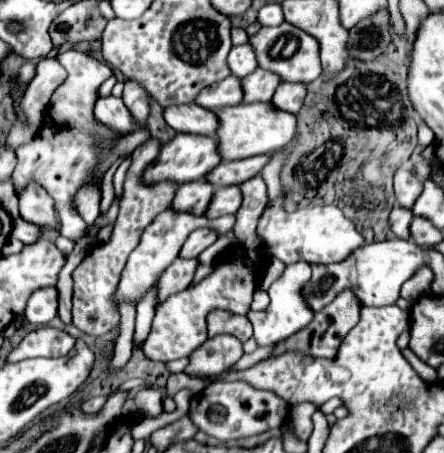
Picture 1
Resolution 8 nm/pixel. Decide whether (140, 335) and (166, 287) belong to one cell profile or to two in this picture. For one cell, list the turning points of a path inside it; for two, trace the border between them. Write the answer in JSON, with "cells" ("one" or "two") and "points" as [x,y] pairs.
{"cells":"two","points":[[156,307],[155,300],[157,286]]}

